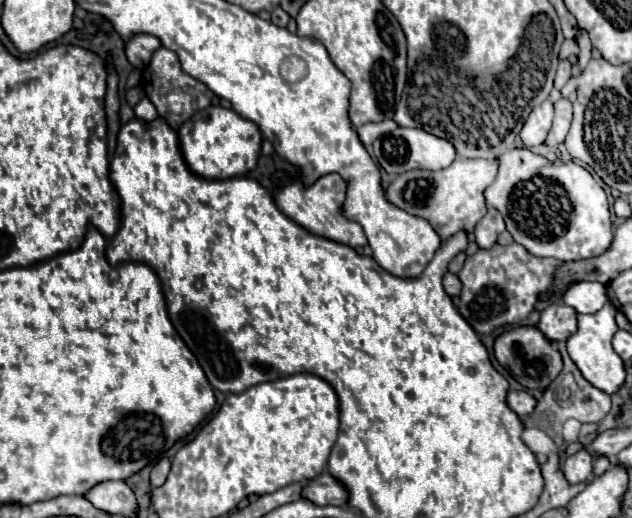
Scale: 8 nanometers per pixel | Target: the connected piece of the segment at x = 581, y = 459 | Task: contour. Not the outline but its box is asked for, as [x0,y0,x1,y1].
[563,448,593,484]

